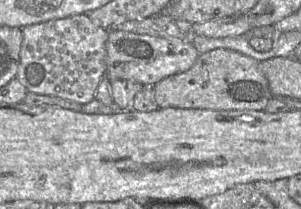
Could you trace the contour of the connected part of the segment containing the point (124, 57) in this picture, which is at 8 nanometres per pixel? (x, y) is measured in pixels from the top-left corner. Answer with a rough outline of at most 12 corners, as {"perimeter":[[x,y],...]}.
{"perimeter":[[108,29],[105,77],[154,86],[189,70],[191,42]]}

